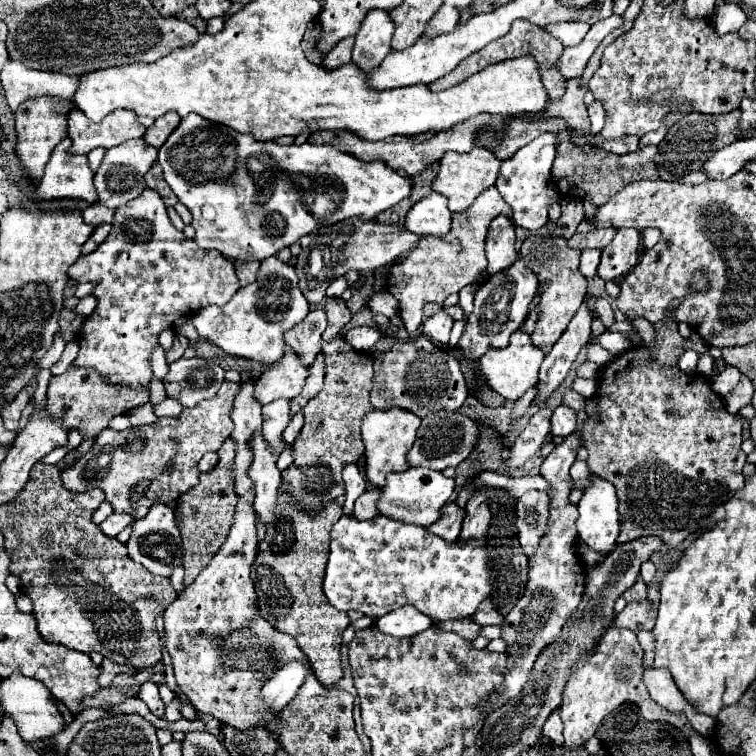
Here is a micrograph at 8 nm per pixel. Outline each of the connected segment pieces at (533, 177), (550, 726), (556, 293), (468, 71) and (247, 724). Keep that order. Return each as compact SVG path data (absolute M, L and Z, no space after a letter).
M552 132L540 134L530 144L522 146L512 158L500 166L496 188L514 212L514 224L526 230L538 230L548 222L548 206L560 198L558 190L550 186L550 168L556 156L556 136Z
M556 708L556 710L548 716L548 720L546 720L544 728L542 728L542 734L544 734L544 736L548 736L548 738L552 740L552 744L564 744L564 738L562 738L560 708Z
M528 236L522 242L520 258L536 274L538 284L542 288L540 302L538 302L540 314L532 332L532 342L540 346L544 352L550 352L550 348L558 342L558 338L562 336L562 332L566 330L568 322L574 318L574 314L578 312L586 296L586 278L578 270L580 250L570 248L566 238L560 238L560 236L542 236L542 238Z
M518 20L518 22L514 22L512 24L512 30L506 34L506 36L502 36L502 38L498 38L498 40L494 40L494 42L490 42L488 46L484 46L478 54L472 54L472 56L468 56L468 58L464 58L450 74L446 74L446 76L442 76L442 78L438 78L438 80L434 80L432 84L430 84L430 88L432 90L444 90L444 88L450 88L450 86L456 86L456 84L460 84L462 80L466 80L468 76L472 76L474 72L480 72L482 68L486 68L488 64L496 64L496 62L502 62L502 60L508 60L508 58L520 58L520 56L534 56L536 58L536 62L538 62L538 70L540 70L541 81L544 84L544 87L547 90L548 96L550 99L558 99L561 98L566 90L566 79L558 72L558 70L554 70L554 64L556 64L556 60L558 60L558 56L562 54L562 42L558 40L558 38L554 38L554 36L550 36L544 28L540 28L540 26L534 26L534 24L530 24L528 20Z
M242 384L242 392L238 392L234 400L232 412L232 440L236 444L236 458L232 466L234 490L238 496L234 524L222 548L214 554L212 562L202 570L202 574L170 604L164 612L166 618L166 648L172 656L172 666L176 674L176 682L182 692L190 698L192 706L204 714L214 716L216 720L230 724L234 728L254 728L260 726L262 720L276 718L274 712L266 712L260 700L262 678L252 670L232 670L222 668L222 660L216 654L214 636L230 636L232 630L246 626L256 618L256 592L250 580L250 568L254 564L258 552L256 538L256 512L254 512L254 482L248 476L248 468L252 464L252 448L250 440L254 432L262 428L260 404L254 400L254 384Z

